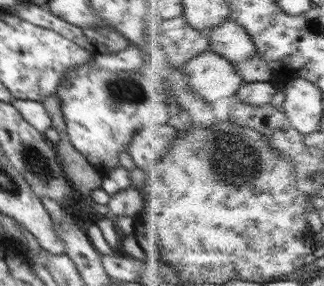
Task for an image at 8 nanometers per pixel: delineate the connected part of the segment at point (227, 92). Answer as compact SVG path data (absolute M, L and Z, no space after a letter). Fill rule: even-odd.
M213 46L183 67L191 85L211 102L235 96L247 83L237 63Z

